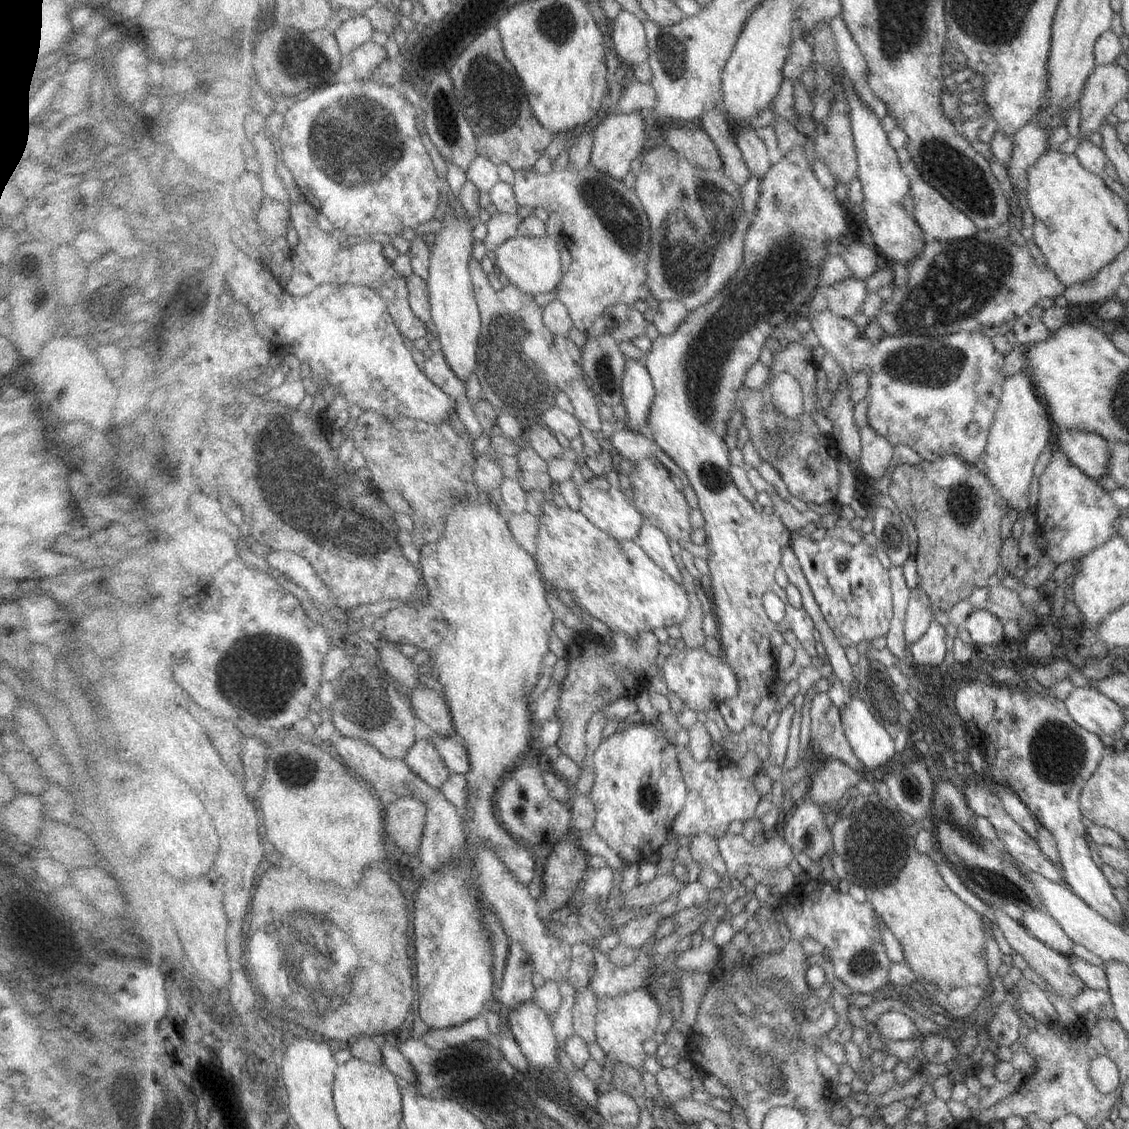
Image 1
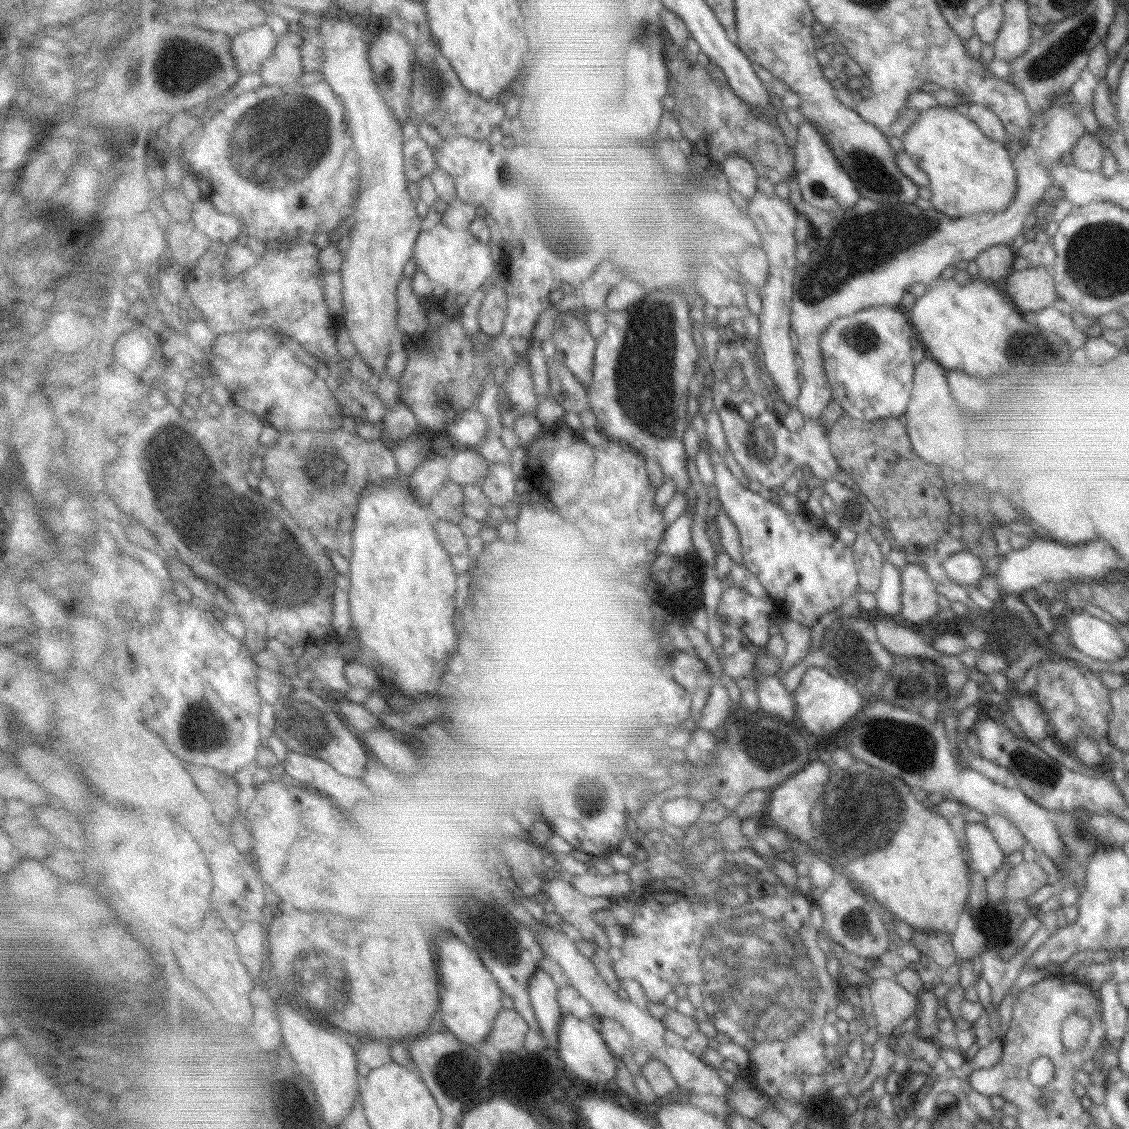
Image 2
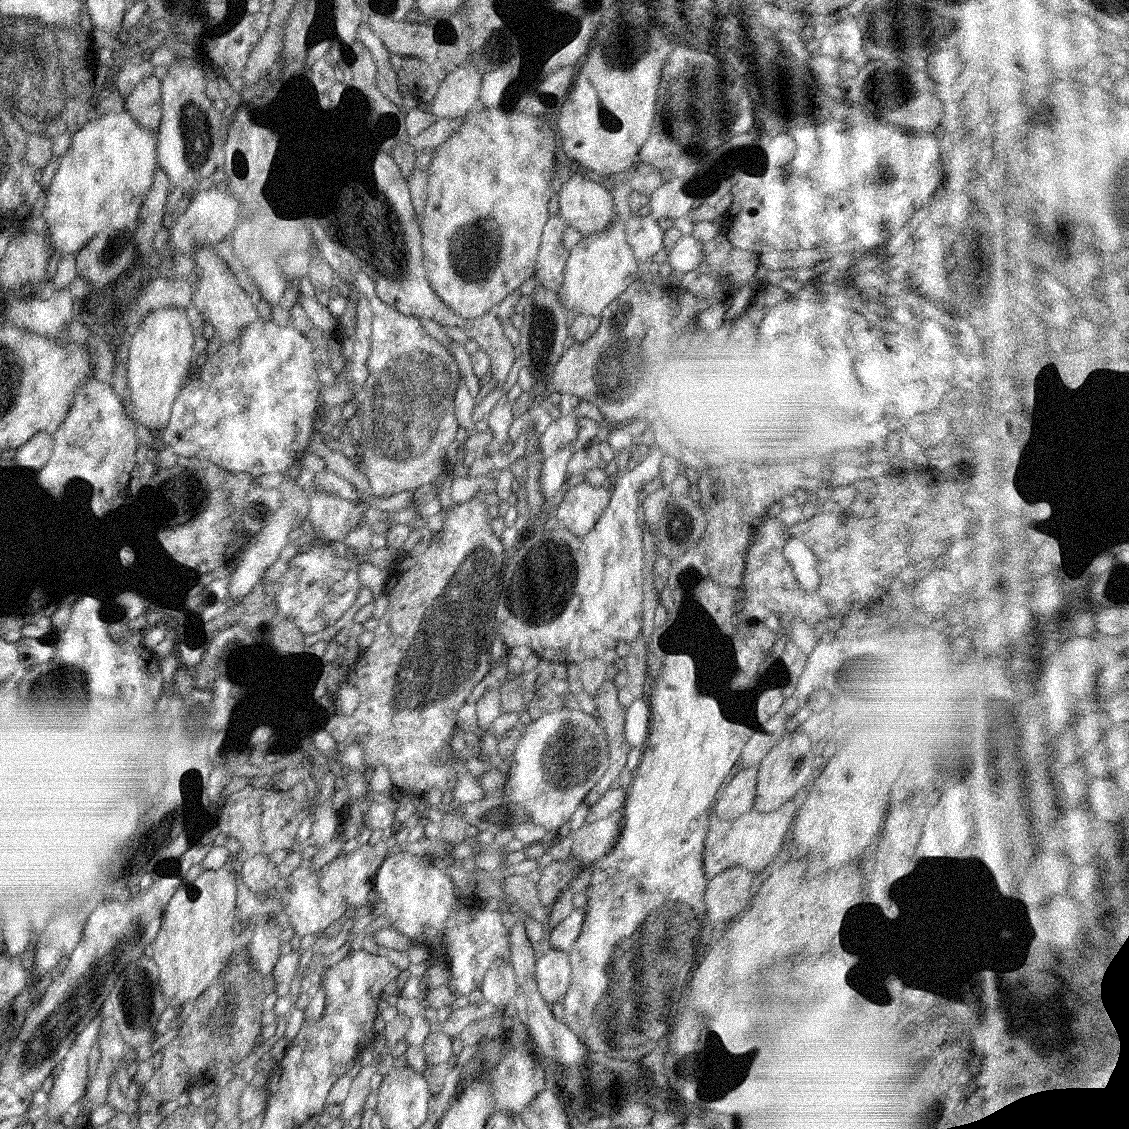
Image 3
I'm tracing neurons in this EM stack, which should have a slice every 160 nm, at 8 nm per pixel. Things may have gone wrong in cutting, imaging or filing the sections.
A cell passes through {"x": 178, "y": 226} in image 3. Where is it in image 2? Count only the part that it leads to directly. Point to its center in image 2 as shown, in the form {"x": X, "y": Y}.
{"x": 822, "y": 179}

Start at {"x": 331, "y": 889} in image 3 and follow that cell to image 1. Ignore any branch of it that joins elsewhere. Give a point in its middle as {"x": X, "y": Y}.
{"x": 839, "y": 918}

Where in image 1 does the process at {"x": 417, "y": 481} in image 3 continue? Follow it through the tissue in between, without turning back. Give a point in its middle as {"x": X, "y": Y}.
{"x": 810, "y": 465}

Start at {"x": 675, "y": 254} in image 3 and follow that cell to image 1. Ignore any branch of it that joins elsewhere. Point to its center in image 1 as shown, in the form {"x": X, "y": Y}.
{"x": 505, "y": 226}

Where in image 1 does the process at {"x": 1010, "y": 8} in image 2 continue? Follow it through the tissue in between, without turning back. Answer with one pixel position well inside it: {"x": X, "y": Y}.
{"x": 1109, "y": 85}

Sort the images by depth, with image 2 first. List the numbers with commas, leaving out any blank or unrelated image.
2, 1, 3

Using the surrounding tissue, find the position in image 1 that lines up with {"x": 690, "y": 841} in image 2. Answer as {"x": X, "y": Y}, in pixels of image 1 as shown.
{"x": 722, "y": 850}

